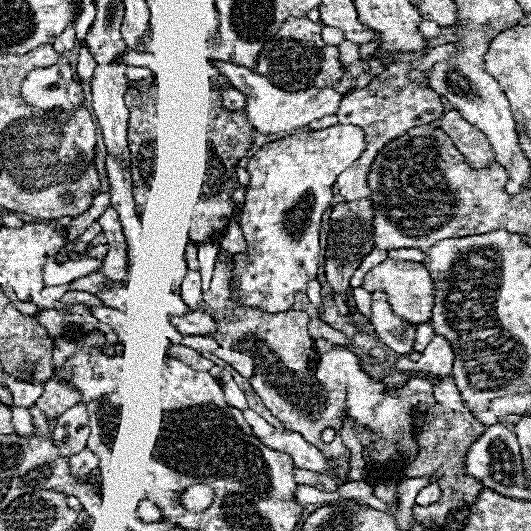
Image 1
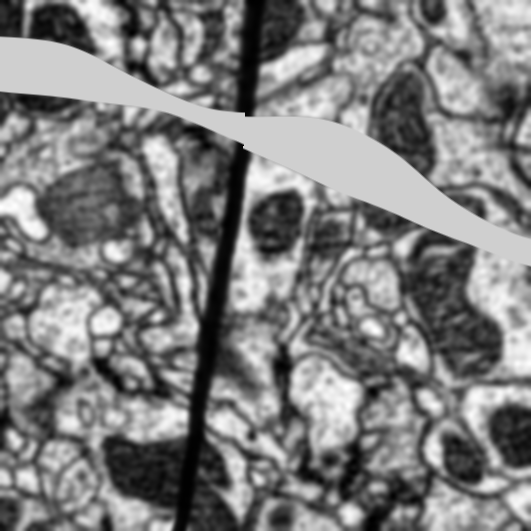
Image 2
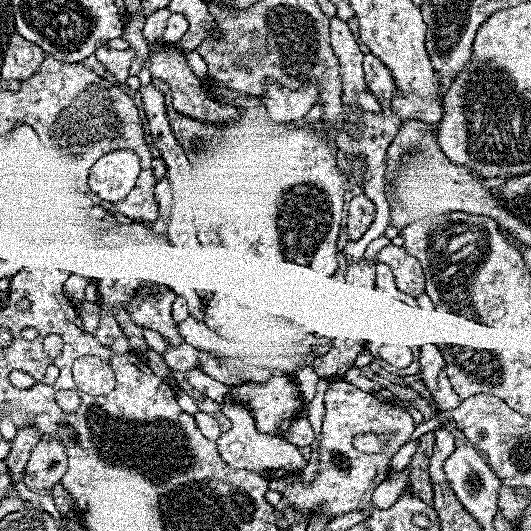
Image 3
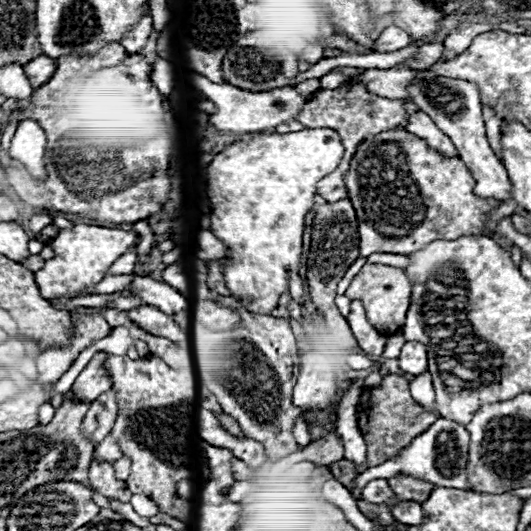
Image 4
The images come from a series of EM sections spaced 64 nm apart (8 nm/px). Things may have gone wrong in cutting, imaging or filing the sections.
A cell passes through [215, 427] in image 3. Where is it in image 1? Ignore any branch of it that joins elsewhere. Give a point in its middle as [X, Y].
[231, 392]

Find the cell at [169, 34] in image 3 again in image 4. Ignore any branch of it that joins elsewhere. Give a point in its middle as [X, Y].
[213, 18]

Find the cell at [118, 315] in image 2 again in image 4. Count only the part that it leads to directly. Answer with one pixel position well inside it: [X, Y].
[110, 285]

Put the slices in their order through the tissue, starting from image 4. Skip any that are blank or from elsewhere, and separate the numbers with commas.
4, 1, 2, 3

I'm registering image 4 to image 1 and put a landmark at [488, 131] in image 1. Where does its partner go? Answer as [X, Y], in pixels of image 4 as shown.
[457, 134]

